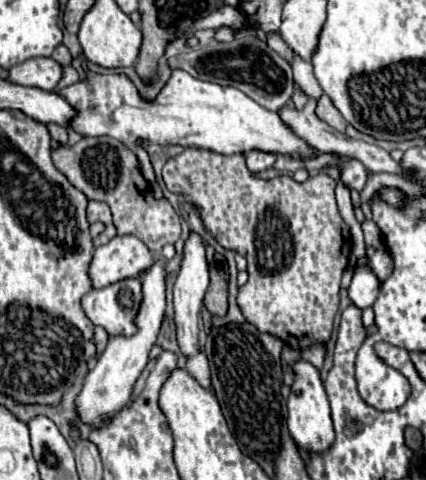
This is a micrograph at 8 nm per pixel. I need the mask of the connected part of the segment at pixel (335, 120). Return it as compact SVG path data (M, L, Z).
M321 96L319 98L319 102L317 102L317 116L323 120L323 122L327 122L333 130L339 130L339 132L345 132L345 128L347 128L347 122L345 122L345 118L341 116L341 112L333 106L333 102L331 102L331 98L329 96Z

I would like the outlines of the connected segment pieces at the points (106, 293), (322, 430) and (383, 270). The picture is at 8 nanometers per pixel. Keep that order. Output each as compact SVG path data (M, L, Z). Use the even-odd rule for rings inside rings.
M125 278L105 288L91 290L81 298L87 318L103 326L107 334L135 334L135 314L139 310L141 282L139 278Z
M298 360L295 363L295 382L291 386L291 394L287 398L287 426L289 426L289 434L295 440L295 444L305 450L305 452L327 452L331 448L331 444L335 442L335 432L333 432L333 422L331 422L331 414L329 414L329 400L325 394L325 388L321 384L319 372L313 368L313 365Z
M377 250L373 256L369 256L369 266L371 266L371 270L375 270L379 280L385 280L393 270L391 256L385 250Z

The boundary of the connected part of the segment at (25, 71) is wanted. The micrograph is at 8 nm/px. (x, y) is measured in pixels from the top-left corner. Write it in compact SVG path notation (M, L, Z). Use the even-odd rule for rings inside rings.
M31 58L9 70L9 80L21 86L55 90L63 76L63 66L53 58Z

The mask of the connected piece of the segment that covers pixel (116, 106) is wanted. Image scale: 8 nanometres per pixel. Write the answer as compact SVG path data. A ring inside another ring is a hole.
M85 68L87 78L79 80L71 86L61 88L57 94L61 94L75 110L75 116L67 124L75 132L83 136L111 136L127 144L129 148L137 142L137 138L151 140L155 144L179 144L183 148L195 146L205 148L217 154L247 154L247 150L263 150L263 152L275 152L275 154L291 154L291 156L313 156L307 142L301 138L295 138L287 126L283 126L283 120L277 112L271 112L263 106L259 106L255 100L251 100L247 94L235 88L223 88L213 82L203 82L193 78L191 74L183 70L173 70L169 82L161 88L159 96L155 100L143 100L137 92L135 84L125 74L97 74Z

